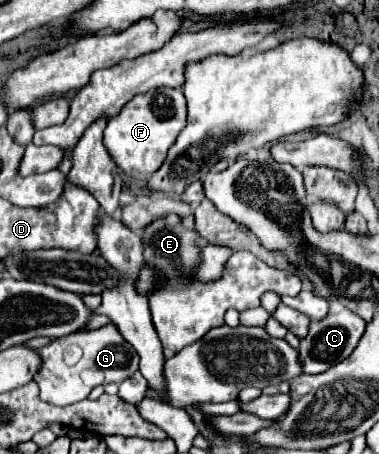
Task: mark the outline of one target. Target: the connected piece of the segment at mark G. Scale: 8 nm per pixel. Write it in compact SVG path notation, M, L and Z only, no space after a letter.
M109 324L97 330L81 330L65 338L53 338L47 346L39 348L41 368L33 376L41 390L41 400L53 406L67 406L85 400L95 386L101 384L121 384L139 370L139 358L133 346L121 338L117 326Z

